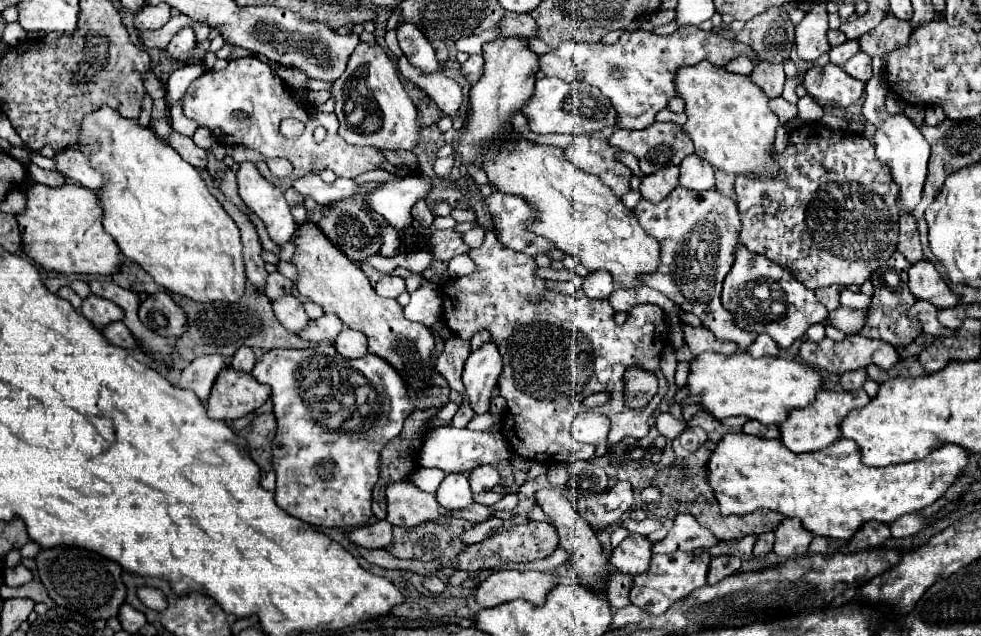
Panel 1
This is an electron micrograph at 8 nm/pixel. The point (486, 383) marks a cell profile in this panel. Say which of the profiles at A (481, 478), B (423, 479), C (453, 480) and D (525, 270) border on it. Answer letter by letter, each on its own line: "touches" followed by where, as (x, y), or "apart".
A: apart
B: apart
C: apart
D: touches (501, 359)

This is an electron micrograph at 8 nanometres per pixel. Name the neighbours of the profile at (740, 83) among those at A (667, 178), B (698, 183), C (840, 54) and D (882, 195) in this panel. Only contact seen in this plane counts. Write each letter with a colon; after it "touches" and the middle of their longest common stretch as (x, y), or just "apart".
A: apart
B: touches (705, 160)
C: apart
D: touches (763, 177)

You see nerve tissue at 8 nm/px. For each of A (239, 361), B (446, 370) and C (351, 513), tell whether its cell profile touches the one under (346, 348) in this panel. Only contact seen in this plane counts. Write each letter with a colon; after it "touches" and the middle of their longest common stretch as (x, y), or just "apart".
A: apart
B: apart
C: touches (345, 356)

